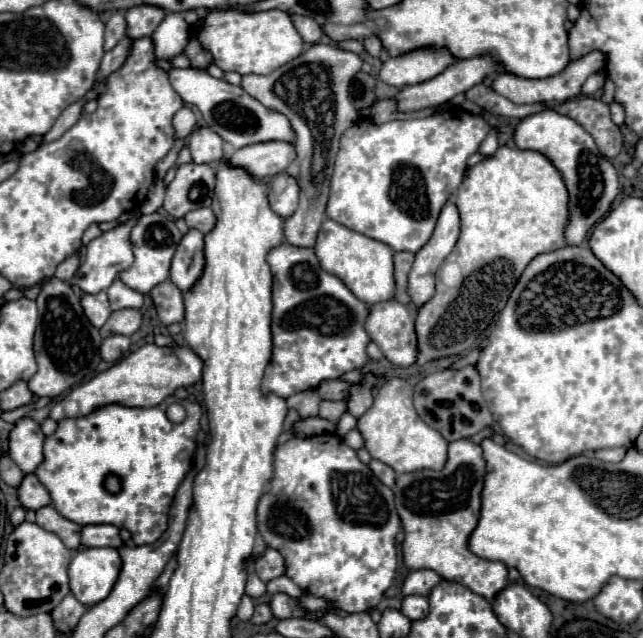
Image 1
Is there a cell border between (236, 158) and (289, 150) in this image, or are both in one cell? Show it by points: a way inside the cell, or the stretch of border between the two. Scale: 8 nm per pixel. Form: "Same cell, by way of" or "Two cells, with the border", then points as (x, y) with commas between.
Same cell, by way of (281, 149)

